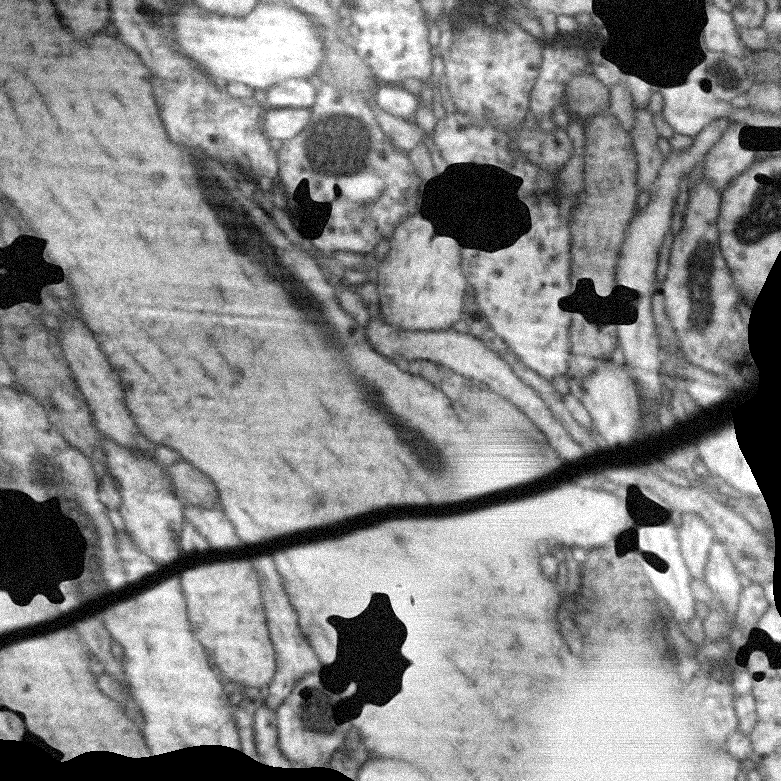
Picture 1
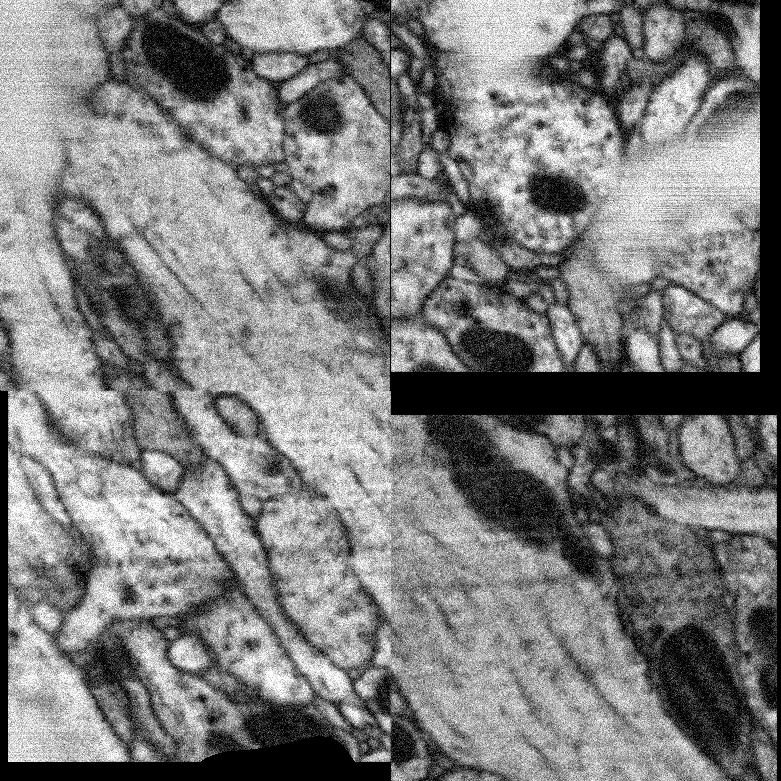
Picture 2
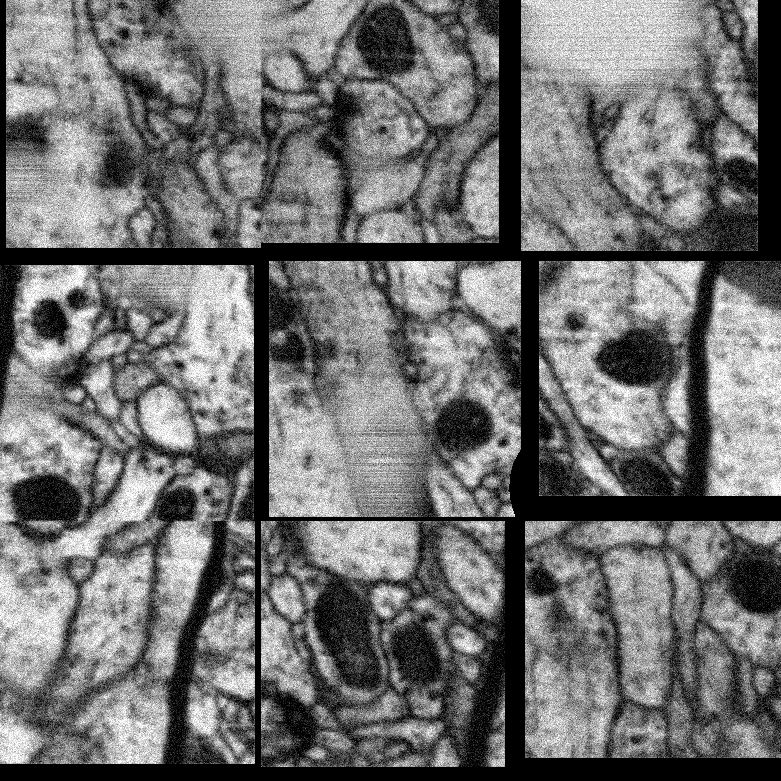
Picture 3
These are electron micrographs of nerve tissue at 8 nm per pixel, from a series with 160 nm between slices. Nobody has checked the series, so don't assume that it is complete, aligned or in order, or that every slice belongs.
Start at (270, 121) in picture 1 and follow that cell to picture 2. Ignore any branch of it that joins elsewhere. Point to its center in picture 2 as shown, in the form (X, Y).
(292, 91)

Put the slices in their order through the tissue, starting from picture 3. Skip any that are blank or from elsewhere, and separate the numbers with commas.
3, 2, 1

